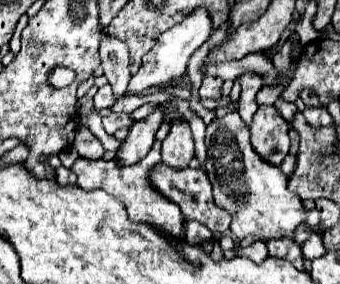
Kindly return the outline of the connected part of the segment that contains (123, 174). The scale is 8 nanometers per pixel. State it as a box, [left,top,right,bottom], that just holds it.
[72,140,182,238]

